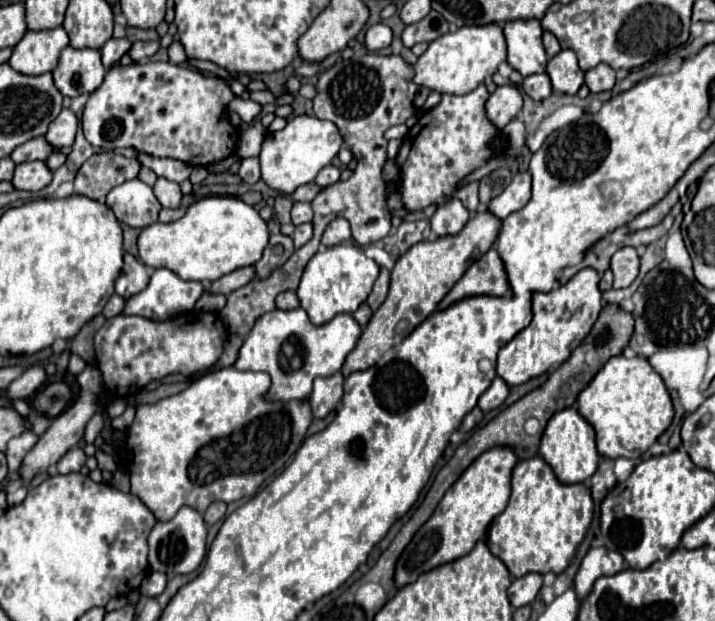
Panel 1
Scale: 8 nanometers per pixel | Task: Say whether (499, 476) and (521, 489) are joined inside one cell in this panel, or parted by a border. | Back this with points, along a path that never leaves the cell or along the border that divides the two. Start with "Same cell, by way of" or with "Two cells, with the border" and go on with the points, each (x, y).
Two cells, with the border (485, 540), (488, 527), (492, 524), (492, 521), (500, 513), (503, 513), (507, 507), (511, 495), (512, 469), (519, 460)

